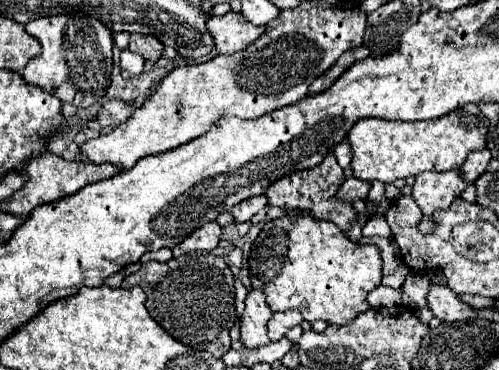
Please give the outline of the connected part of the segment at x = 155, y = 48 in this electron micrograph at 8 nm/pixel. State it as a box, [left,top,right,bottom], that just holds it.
[129,34,163,62]

